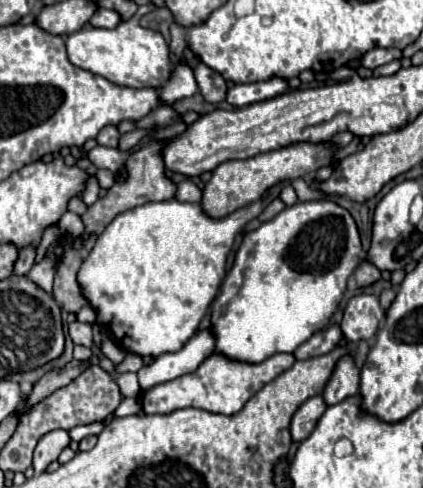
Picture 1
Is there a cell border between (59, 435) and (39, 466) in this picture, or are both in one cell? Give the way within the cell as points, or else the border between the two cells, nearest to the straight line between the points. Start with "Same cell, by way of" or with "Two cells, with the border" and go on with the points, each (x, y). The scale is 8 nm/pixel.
Same cell, by way of (46, 450)

